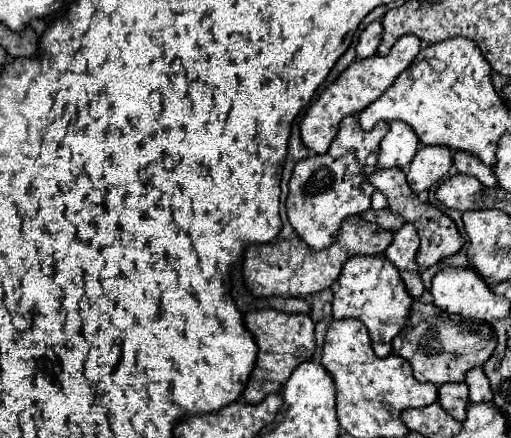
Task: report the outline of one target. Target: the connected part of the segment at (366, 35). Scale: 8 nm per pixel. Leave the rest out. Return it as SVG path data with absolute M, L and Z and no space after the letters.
M374 21L360 35L360 43L356 47L358 59L332 85L328 85L324 89L324 93L318 97L318 101L302 117L302 121L300 121L302 143L310 151L314 151L316 155L322 155L322 153L328 151L330 143L334 141L334 137L338 133L340 121L348 115L352 115L352 117L358 115L362 109L366 109L370 103L374 103L396 81L396 77L412 65L412 61L416 59L416 55L420 53L420 47L422 47L420 39L416 35L402 35L392 45L390 53L386 57L380 57L380 55L376 55L380 39L382 39L382 23Z

